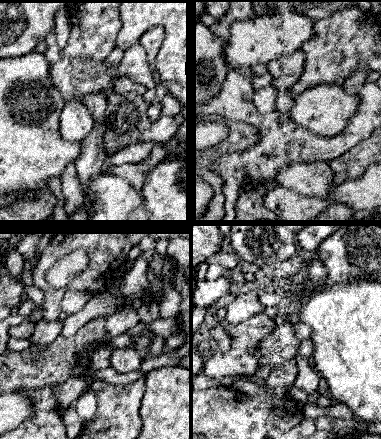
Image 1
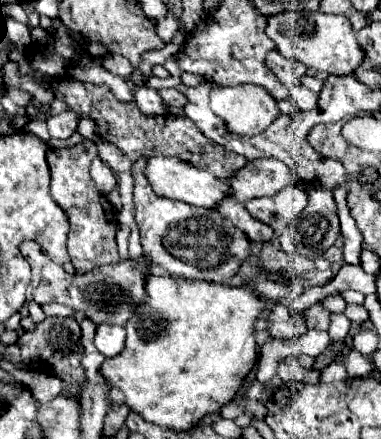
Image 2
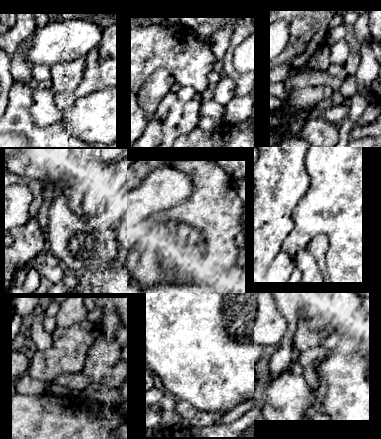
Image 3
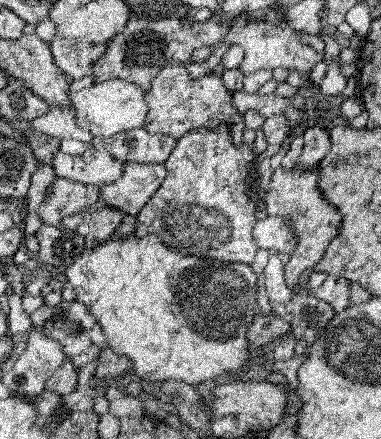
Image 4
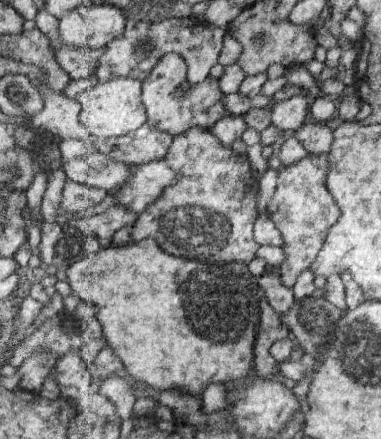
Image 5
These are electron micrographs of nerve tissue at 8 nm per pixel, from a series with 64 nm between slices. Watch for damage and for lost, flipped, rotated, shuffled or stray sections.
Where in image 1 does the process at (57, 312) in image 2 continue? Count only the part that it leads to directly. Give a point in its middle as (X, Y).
(123, 86)

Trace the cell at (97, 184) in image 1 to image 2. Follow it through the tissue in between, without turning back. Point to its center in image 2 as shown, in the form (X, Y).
(60, 419)

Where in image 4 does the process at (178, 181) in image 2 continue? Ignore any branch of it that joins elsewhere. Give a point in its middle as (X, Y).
(139, 183)

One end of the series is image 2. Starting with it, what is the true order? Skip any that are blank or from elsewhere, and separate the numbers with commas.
2, 1, 3, 5, 4

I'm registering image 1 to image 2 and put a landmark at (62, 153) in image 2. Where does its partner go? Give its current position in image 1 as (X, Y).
(126, 387)

